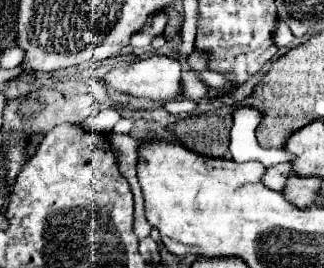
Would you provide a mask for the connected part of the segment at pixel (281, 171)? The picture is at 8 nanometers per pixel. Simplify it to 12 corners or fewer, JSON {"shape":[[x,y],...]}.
{"shape":[[289,164],[267,168],[261,182],[281,192],[289,178]]}

